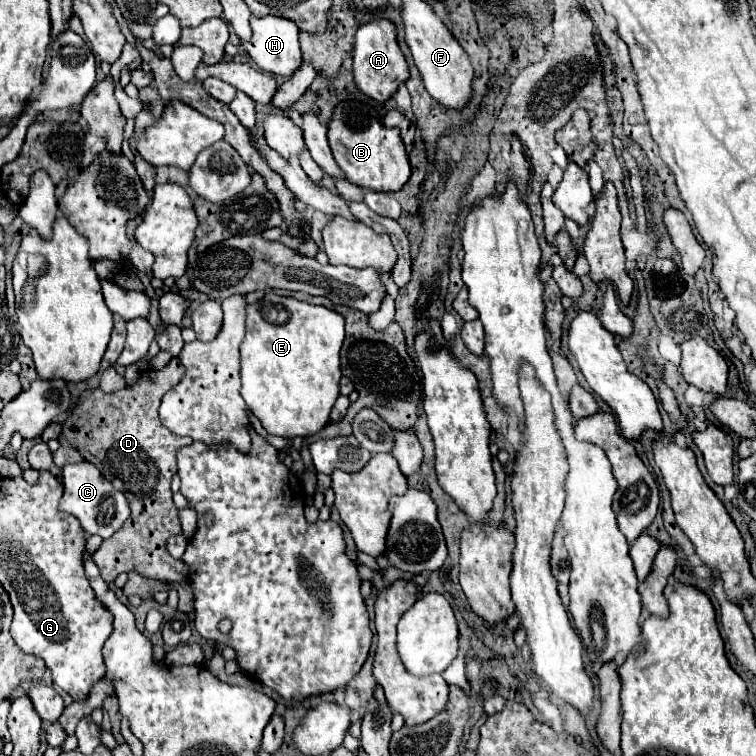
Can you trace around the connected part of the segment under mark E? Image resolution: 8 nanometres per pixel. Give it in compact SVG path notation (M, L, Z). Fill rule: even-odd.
M267 294L263 302L247 306L247 338L241 344L241 396L247 408L259 418L267 434L295 438L295 436L311 436L329 422L331 408L339 396L339 380L341 380L341 364L339 350L345 338L345 320L339 312L329 310L325 306L313 306L309 302L295 300L291 296ZM281 304L289 318L283 324L273 324L269 316L269 306Z

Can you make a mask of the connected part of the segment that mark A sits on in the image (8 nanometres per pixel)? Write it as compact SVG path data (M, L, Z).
M373 20L357 30L353 48L353 76L357 88L377 102L389 100L397 92L399 84L403 84L409 78L409 68L397 44L397 28L393 22Z

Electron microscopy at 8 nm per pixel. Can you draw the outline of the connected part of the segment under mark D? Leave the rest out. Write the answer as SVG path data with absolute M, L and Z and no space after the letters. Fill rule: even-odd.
M173 358L161 370L141 370L137 382L129 388L105 394L103 390L85 390L71 410L71 416L63 422L59 442L73 446L87 462L93 462L117 490L121 490L129 502L131 516L125 526L103 540L101 548L93 554L101 578L111 584L121 572L139 572L145 578L181 582L187 576L187 566L175 560L167 552L167 538L181 534L181 522L177 508L171 500L171 478L177 472L175 454L179 448L191 444L187 436L169 432L159 420L159 404L163 394L183 378L185 368L179 358Z

